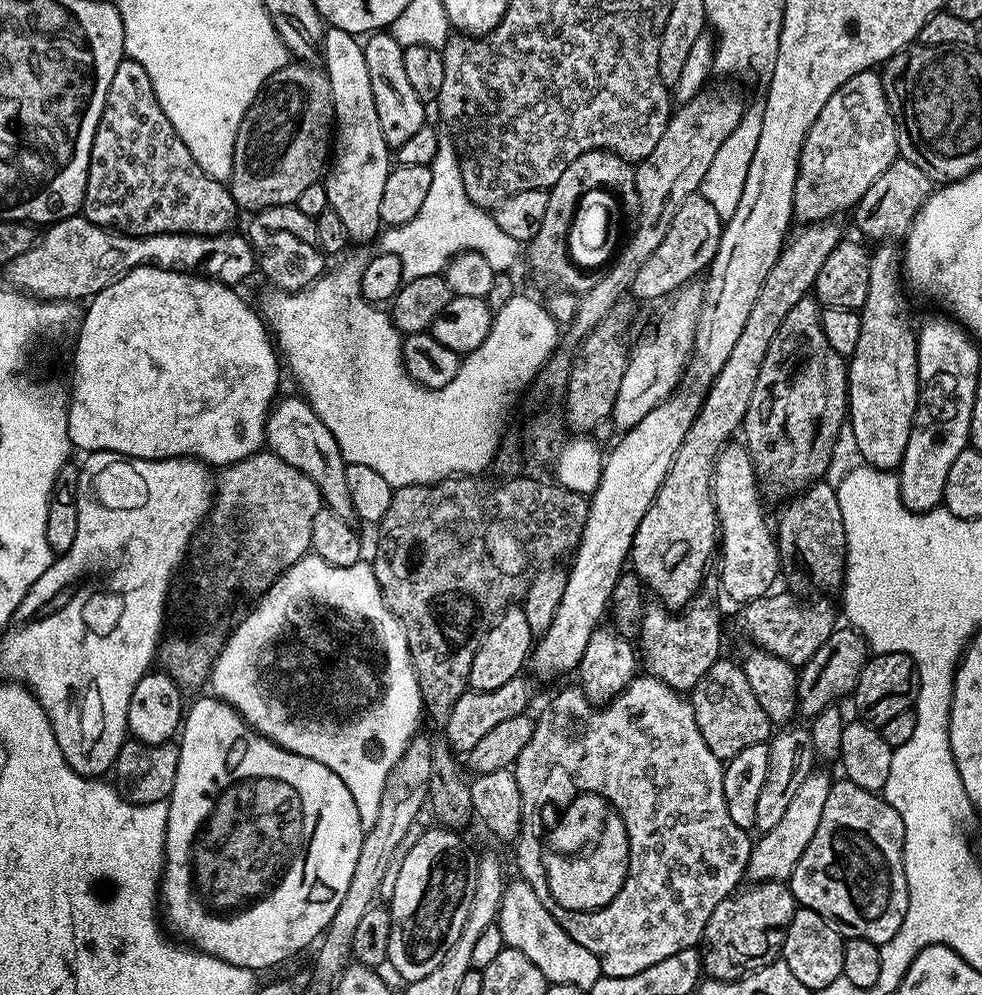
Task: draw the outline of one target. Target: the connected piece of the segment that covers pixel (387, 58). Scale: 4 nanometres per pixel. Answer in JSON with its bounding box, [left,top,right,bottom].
[363,31,426,150]

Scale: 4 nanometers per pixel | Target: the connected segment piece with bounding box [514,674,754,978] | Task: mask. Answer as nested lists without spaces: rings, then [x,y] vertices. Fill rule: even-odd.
[[[640,674],[630,682],[630,686],[626,686],[623,692],[619,692],[609,704],[603,706],[591,704],[584,696],[584,691],[578,686],[564,688],[545,706],[544,713],[535,717],[535,721],[534,734],[530,738],[526,750],[522,750],[522,754],[518,754],[514,765],[516,781],[520,787],[520,797],[522,798],[520,834],[514,841],[516,864],[520,867],[519,875],[531,883],[538,898],[542,898],[542,906],[546,906],[546,910],[550,910],[550,914],[554,914],[554,918],[560,923],[562,930],[566,930],[566,934],[570,934],[570,938],[574,942],[578,942],[578,946],[586,946],[586,950],[590,950],[590,954],[594,954],[594,958],[598,958],[603,975],[626,978],[630,974],[638,974],[642,970],[654,966],[654,962],[662,962],[666,958],[670,958],[670,954],[678,954],[687,948],[696,948],[704,939],[704,927],[706,922],[710,922],[710,914],[714,914],[714,906],[718,906],[718,902],[722,902],[741,887],[748,870],[748,859],[752,853],[754,840],[753,837],[748,837],[751,835],[745,829],[734,826],[734,818],[730,818],[730,810],[726,810],[726,794],[722,790],[724,764],[712,753],[710,746],[706,746],[706,742],[698,730],[698,722],[694,718],[691,703],[681,693],[668,686],[666,682],[650,675]],[[584,797],[596,797],[601,801],[609,800],[613,810],[621,816],[629,838],[628,876],[622,882],[618,894],[608,905],[594,909],[592,912],[571,912],[565,906],[556,904],[552,896],[550,879],[548,879],[549,865],[547,865],[546,859],[548,835],[551,834],[552,827],[559,822],[560,815],[574,805],[578,798],[582,800]]]

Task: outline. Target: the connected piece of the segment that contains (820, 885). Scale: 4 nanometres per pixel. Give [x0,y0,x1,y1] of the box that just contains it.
[790,778,908,945]

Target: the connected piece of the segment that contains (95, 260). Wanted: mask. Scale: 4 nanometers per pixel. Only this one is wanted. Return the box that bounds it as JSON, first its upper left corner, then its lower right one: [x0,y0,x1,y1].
[6,214,258,302]

